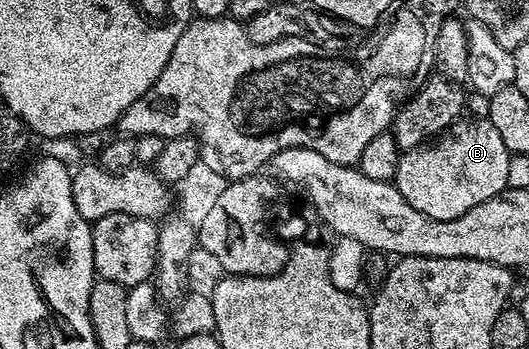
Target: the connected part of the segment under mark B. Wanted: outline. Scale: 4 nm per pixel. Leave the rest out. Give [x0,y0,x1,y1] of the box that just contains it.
[393,119,511,220]

